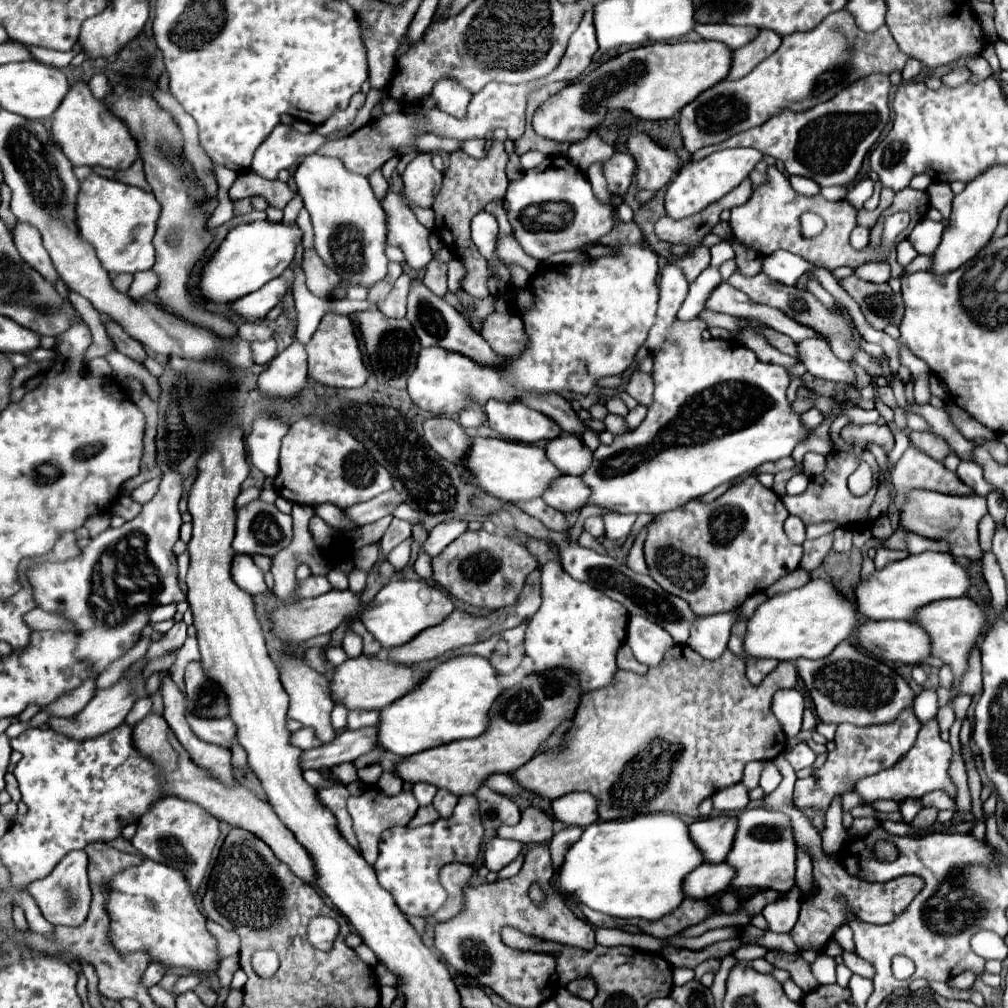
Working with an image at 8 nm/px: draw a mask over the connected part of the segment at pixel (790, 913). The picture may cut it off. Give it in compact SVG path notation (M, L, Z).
M791 888L791 892L785 898L781 898L779 902L767 904L763 908L763 916L769 922L769 930L779 932L779 934L791 932L797 922L797 916L799 916L799 906L801 906L801 902L799 902L797 888Z

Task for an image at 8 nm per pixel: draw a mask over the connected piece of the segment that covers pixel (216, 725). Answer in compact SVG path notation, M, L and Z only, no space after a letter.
M187 716L191 730L195 732L197 738L221 746L225 750L231 750L231 744L237 740L235 734L235 724L231 718L221 718L221 720L205 720L205 718L195 718L195 716Z

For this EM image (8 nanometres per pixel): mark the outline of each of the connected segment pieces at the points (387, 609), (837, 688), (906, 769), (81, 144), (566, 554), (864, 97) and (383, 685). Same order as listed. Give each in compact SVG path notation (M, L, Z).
M391 580L365 606L365 610L361 612L361 622L383 648L393 648L409 642L421 630L443 622L451 612L453 612L451 596L445 590L439 590L439 586L433 581Z
M841 642L823 660L799 658L795 666L811 692L819 720L825 724L841 724L841 722L851 722L855 726L885 724L895 720L903 708L913 704L915 698L909 684L897 672L893 672L885 662L857 650L849 642Z
M933 718L921 726L915 744L901 758L901 762L897 762L893 768L887 768L887 770L873 774L873 776L865 776L865 778L857 780L855 792L867 804L873 804L877 800L901 802L907 798L921 798L933 790L943 790L949 794L949 792L953 792L953 784L947 776L949 760L951 760L951 746L939 738L939 722L937 722L937 718Z
M77 82L69 88L67 98L61 102L59 110L53 114L51 126L53 138L59 142L63 154L73 162L73 166L103 166L113 170L127 170L137 158L139 148L131 138L125 122L113 116L103 100L93 98L85 82Z
M507 504L509 508L509 514L513 516L515 520L515 528L529 534L529 536L535 536L535 538L543 538L547 542L553 542L561 548L561 564L563 568L575 578L575 580L581 580L581 582L587 582L589 586L595 586L599 590L603 590L609 598L621 602L629 614L637 614L637 616L645 616L645 618L651 618L651 622L663 626L673 638L677 644L685 644L687 642L687 634L689 634L689 626L695 618L695 614L691 612L691 608L687 606L685 600L673 596L673 594L667 594L665 590L661 590L659 584L653 582L651 576L645 576L645 574L637 574L633 570L629 570L623 562L611 558L611 556L603 556L595 550L589 550L589 548L583 548L579 544L571 544L569 538L561 532L553 532L553 530L547 530L539 520L523 514L521 510L517 510L515 506Z
M869 74L847 88L843 88L835 98L813 106L807 112L791 112L783 110L781 114L767 120L763 126L751 128L747 132L731 136L727 142L705 146L697 150L691 160L701 160L717 150L737 148L737 146L751 146L763 150L763 154L771 154L775 160L785 164L789 174L805 176L815 180L819 186L849 186L863 164L865 154L879 138L881 130L889 122L889 76L887 74Z
M359 656L353 660L343 662L341 666L333 668L333 674L329 678L329 690L331 700L335 704L343 704L347 710L381 710L383 706L395 702L395 698L401 698L417 684L417 678L413 676L413 668L409 666L395 666L387 660L381 660L377 656Z

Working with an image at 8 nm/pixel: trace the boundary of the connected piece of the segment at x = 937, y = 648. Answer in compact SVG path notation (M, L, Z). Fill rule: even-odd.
M965 596L953 598L953 600L937 600L937 602L921 606L915 612L915 618L911 618L911 622L923 626L923 630L927 632L927 636L931 640L931 654L941 658L945 664L949 664L953 668L953 674L957 676L957 686L959 686L959 678L967 666L967 654L973 648L973 644L977 642L983 622L985 622L983 608Z

